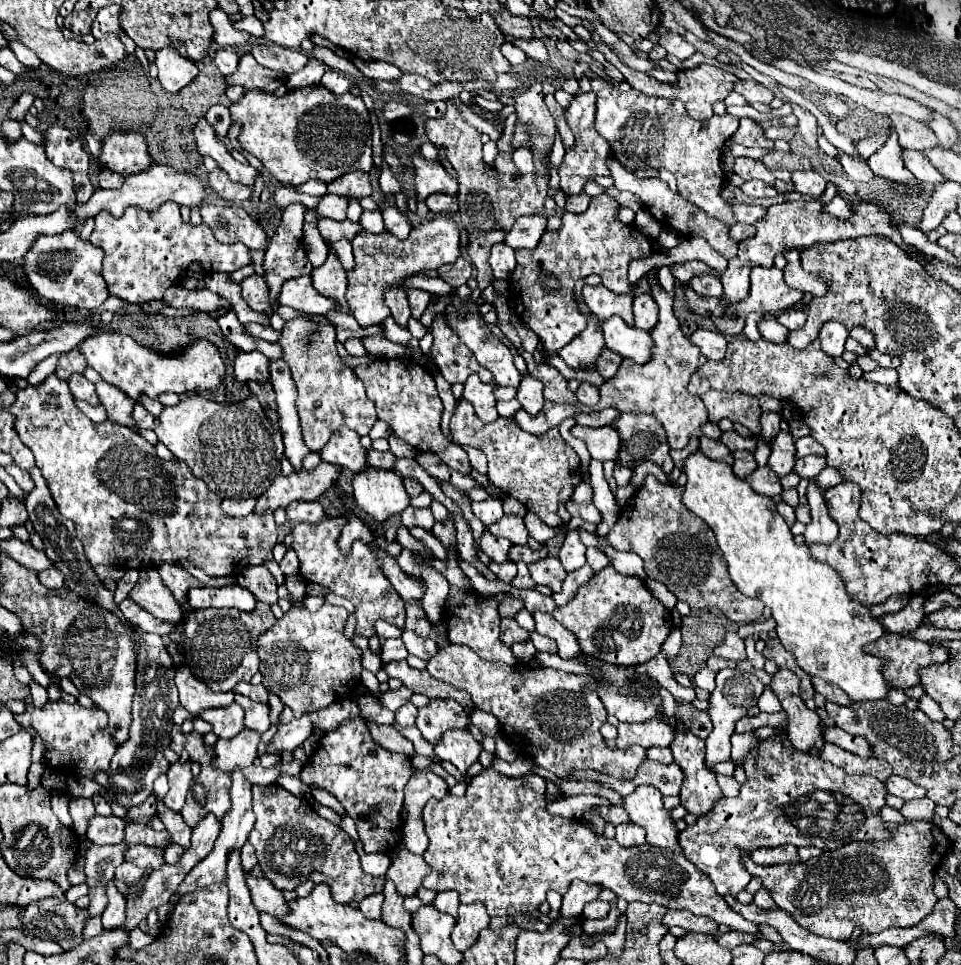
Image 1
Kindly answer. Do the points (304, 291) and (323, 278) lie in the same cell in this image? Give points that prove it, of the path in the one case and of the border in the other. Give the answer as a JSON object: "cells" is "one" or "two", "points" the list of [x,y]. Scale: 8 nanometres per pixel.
{"cells":"two","points":[[311,276],[312,284],[315,286],[316,292],[322,293],[327,297],[332,297],[332,300],[335,300],[336,304],[338,304],[336,310]]}

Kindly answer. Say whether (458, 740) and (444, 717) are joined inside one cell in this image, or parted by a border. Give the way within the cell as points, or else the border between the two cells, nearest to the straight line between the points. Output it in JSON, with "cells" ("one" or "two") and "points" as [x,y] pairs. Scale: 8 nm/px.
{"cells":"two","points":[[434,746],[437,743],[439,743],[439,741],[441,741],[443,735],[447,731],[452,731],[455,729],[468,729]]}

